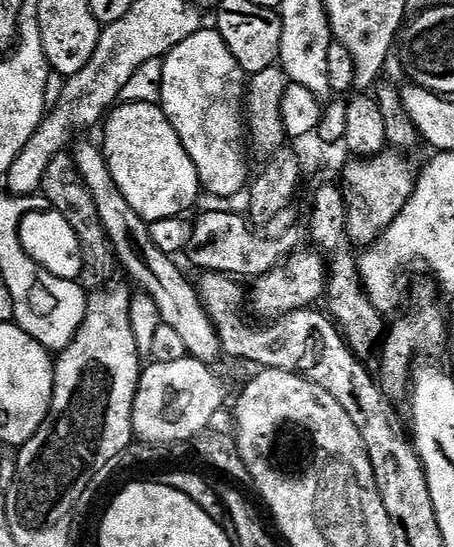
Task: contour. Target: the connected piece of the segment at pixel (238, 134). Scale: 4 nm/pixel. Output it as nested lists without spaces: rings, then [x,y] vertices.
[[[201,29],[187,37],[181,44],[173,48],[163,57],[162,93],[159,106],[164,108],[170,125],[178,133],[190,161],[194,161],[194,169],[200,178],[201,188],[220,199],[228,199],[231,195],[242,192],[249,186],[248,159],[244,156],[246,147],[246,76],[234,61],[226,41],[222,41],[219,31]]]

